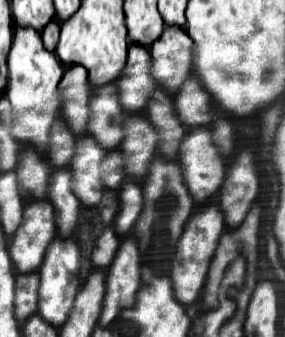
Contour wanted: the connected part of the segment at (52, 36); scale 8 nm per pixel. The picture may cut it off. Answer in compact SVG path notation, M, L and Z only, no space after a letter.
M51 19L51 21L45 25L45 29L41 31L41 39L43 39L43 43L45 43L45 47L47 47L49 51L55 51L57 41L59 41L59 23L57 23L55 19Z

